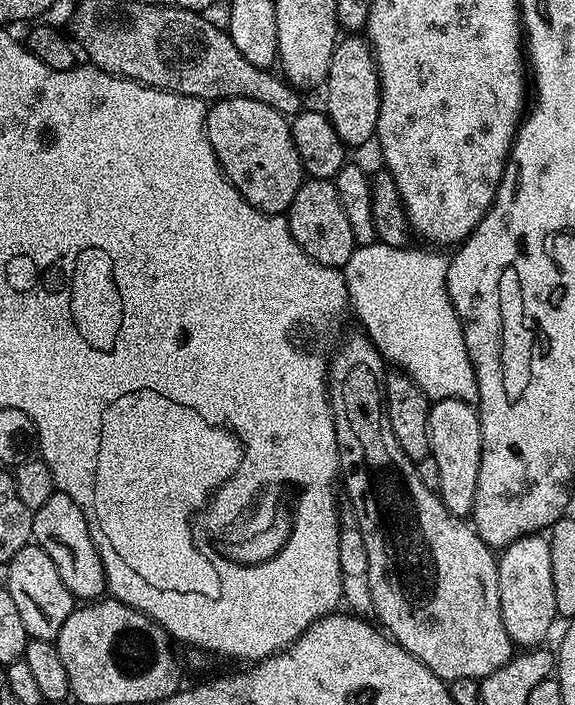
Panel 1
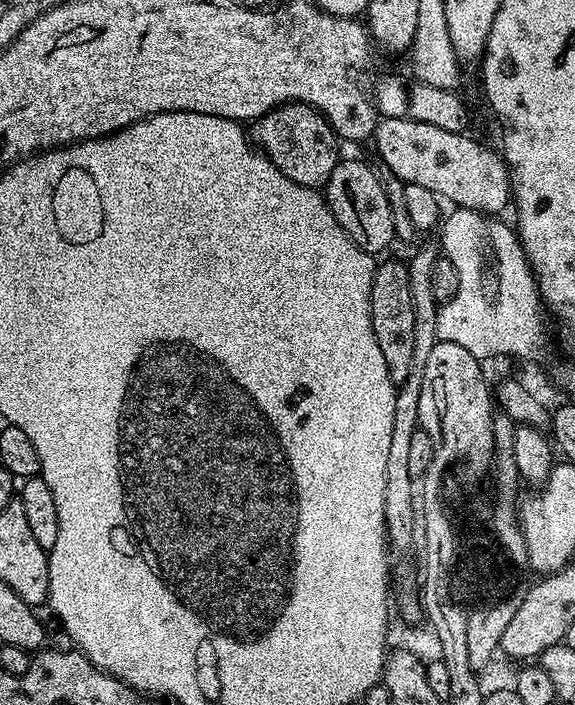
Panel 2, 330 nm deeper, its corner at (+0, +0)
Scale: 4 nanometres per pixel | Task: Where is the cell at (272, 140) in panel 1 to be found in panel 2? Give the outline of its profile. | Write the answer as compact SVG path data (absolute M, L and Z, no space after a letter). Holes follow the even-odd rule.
M281 104L255 121L254 128L268 159L274 161L291 180L305 184L307 188L319 189L327 185L330 174L342 159L342 144L332 125L311 104Z

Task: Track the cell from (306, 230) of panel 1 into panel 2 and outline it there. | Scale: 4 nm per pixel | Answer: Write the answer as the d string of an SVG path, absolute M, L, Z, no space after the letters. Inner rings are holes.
M341 159L328 179L326 199L342 230L346 230L348 237L364 251L379 254L395 238L398 225L394 222L390 198L384 189L383 179L379 175L376 177L370 165L360 160Z

